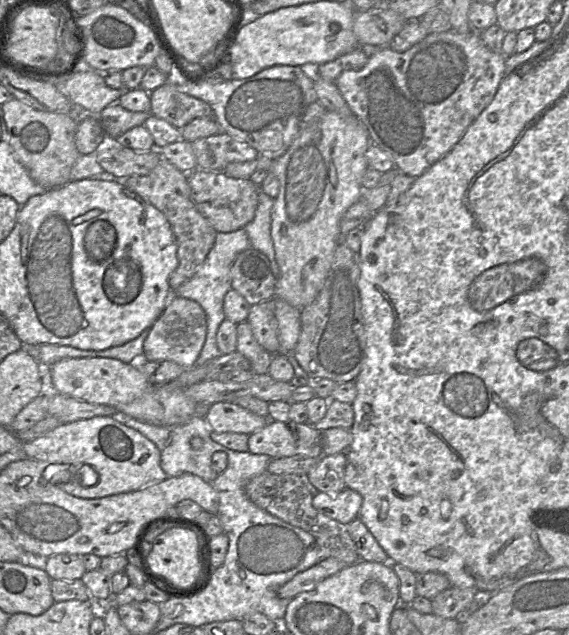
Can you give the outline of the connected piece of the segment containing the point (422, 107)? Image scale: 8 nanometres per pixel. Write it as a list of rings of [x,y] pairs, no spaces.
[[[452,29],[445,32],[430,33],[422,41],[405,52],[396,52],[389,46],[385,46],[370,55],[368,62],[363,68],[344,71],[334,81],[350,110],[366,126],[370,142],[392,158],[395,166],[394,168],[397,168],[399,172],[412,178],[417,178],[422,175],[428,168],[450,152],[461,139],[469,125],[494,98],[498,86],[504,77],[506,56],[503,53],[494,52],[487,48],[482,42],[479,33],[480,31],[475,31],[473,29],[467,33],[459,33]]]

